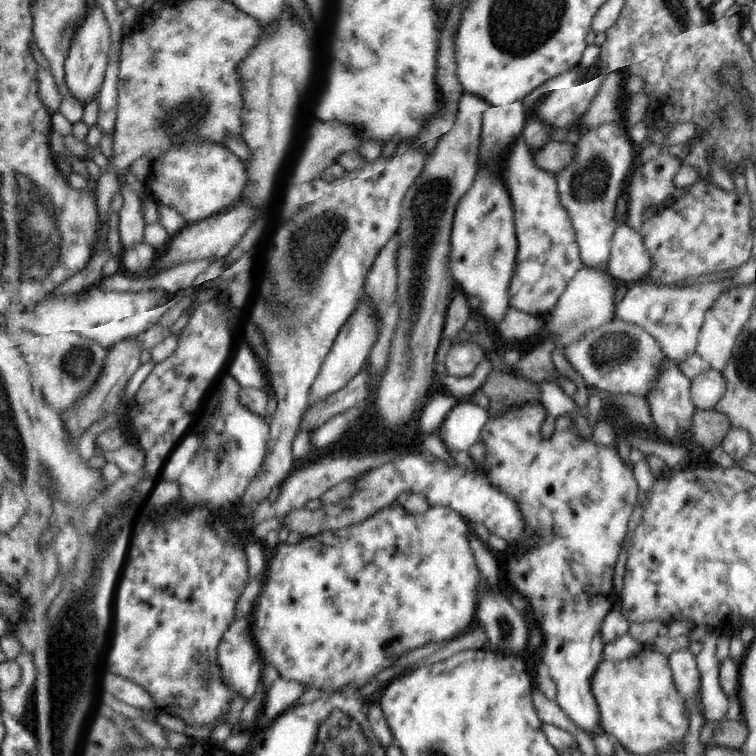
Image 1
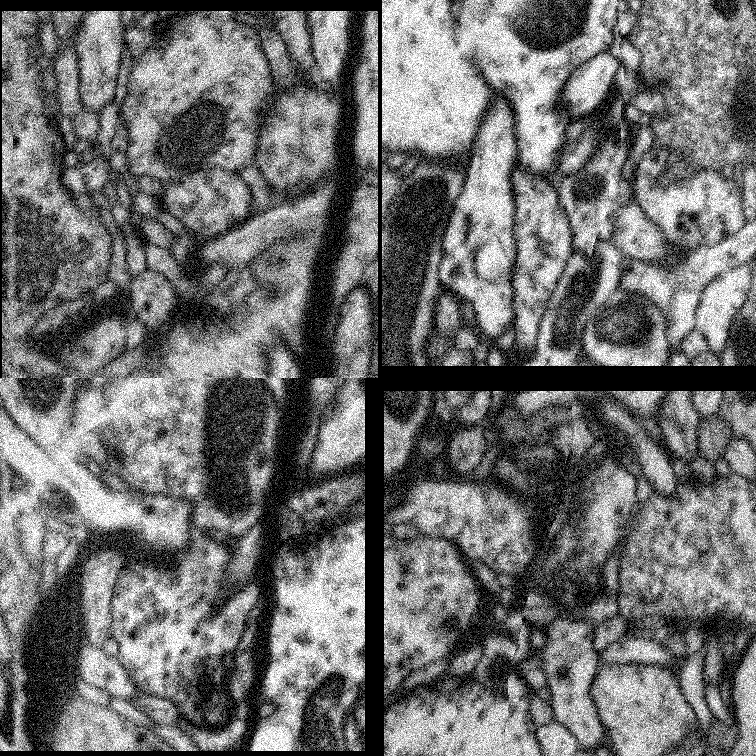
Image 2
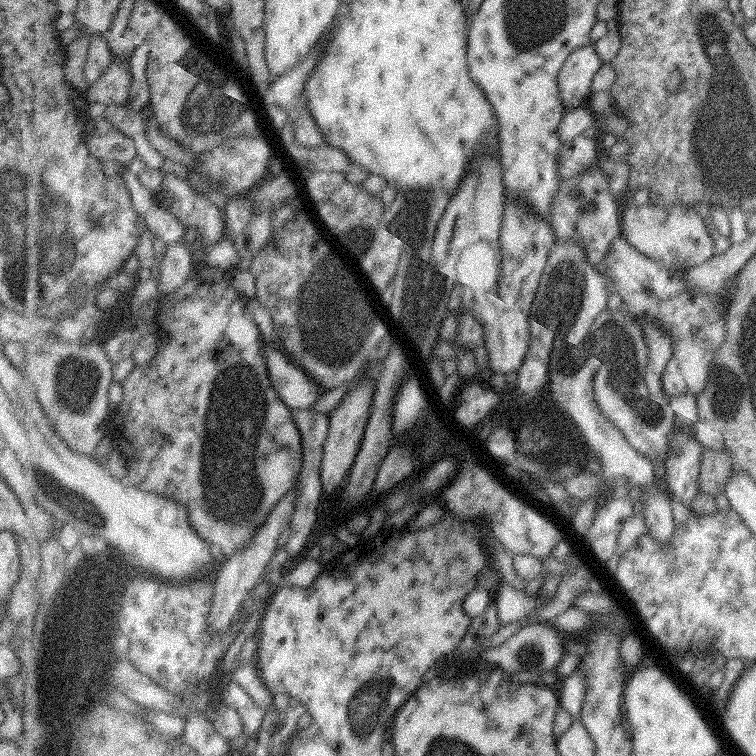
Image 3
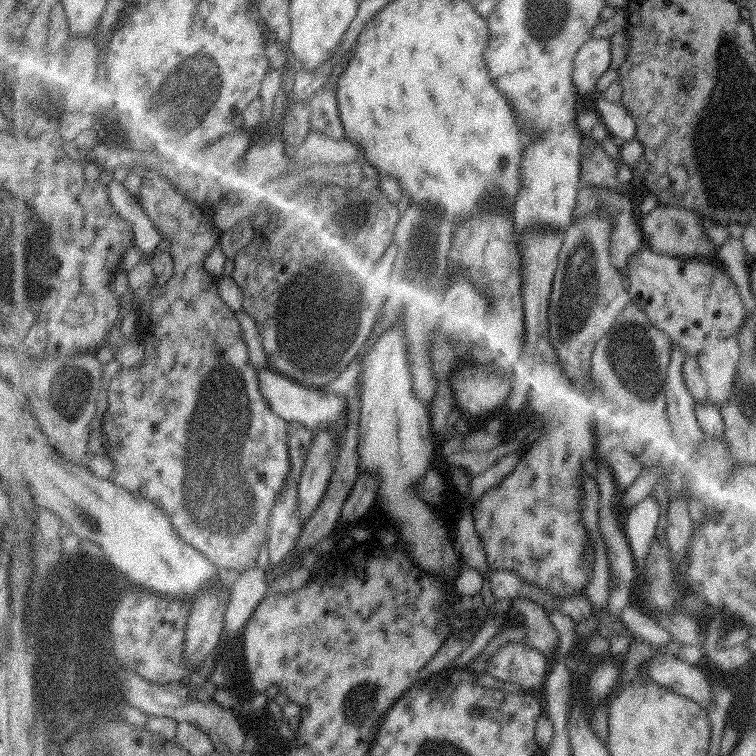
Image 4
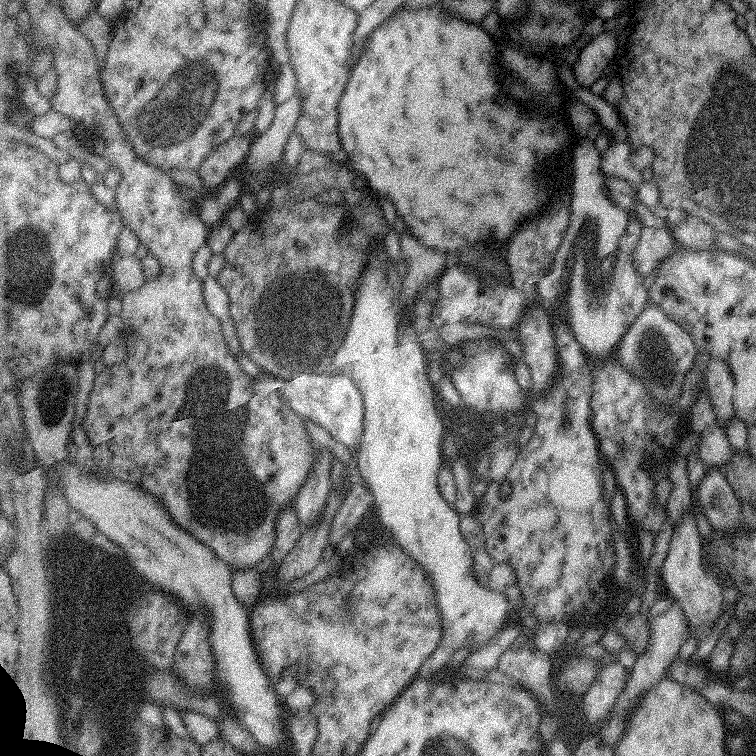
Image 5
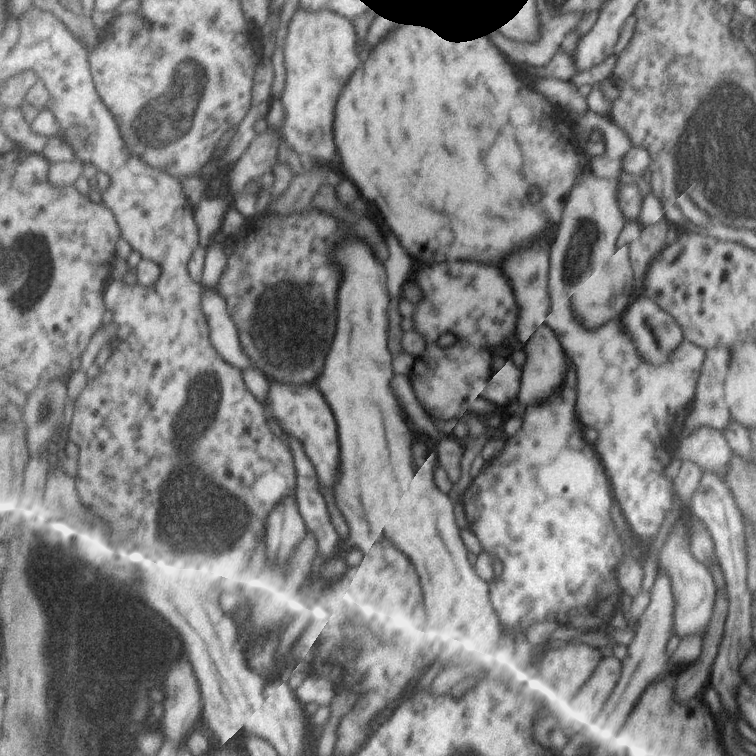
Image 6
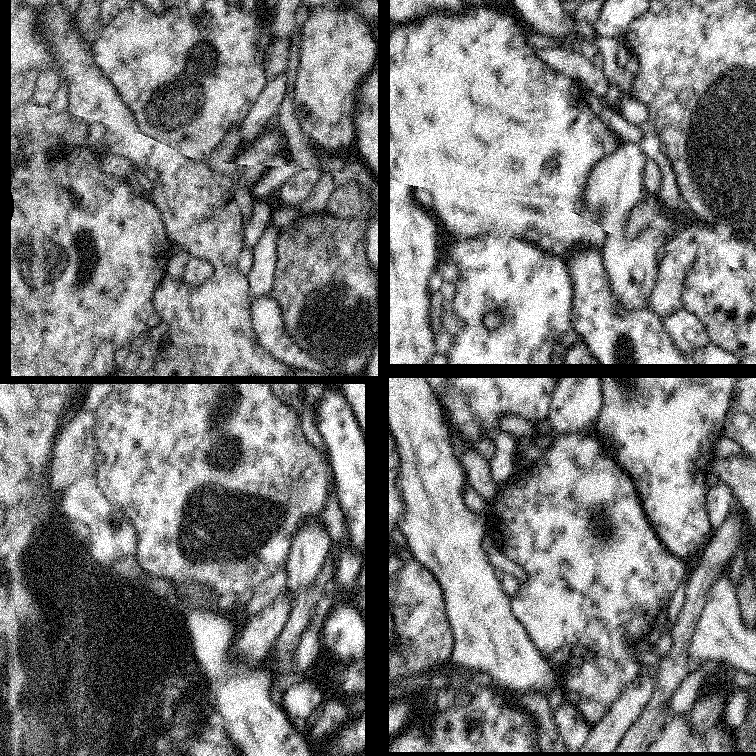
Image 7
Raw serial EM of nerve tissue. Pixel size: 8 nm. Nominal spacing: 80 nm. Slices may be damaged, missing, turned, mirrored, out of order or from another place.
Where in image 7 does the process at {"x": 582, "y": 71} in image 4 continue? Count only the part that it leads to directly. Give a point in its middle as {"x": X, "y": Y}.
{"x": 624, "y": 7}

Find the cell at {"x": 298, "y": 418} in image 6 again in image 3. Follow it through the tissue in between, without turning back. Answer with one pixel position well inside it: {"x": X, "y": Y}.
{"x": 302, "y": 392}

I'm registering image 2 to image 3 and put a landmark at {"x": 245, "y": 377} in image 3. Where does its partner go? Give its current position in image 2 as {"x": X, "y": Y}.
{"x": 245, "y": 382}

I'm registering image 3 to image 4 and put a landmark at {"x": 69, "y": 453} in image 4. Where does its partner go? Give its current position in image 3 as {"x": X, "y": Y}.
{"x": 79, "y": 454}

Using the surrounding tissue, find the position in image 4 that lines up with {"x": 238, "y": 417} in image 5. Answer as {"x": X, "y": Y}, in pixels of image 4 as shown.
{"x": 235, "y": 426}

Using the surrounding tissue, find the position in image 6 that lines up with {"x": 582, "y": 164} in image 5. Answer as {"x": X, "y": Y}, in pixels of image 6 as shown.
{"x": 574, "y": 167}

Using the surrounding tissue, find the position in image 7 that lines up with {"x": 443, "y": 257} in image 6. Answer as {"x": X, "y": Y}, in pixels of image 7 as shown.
{"x": 491, "y": 240}

